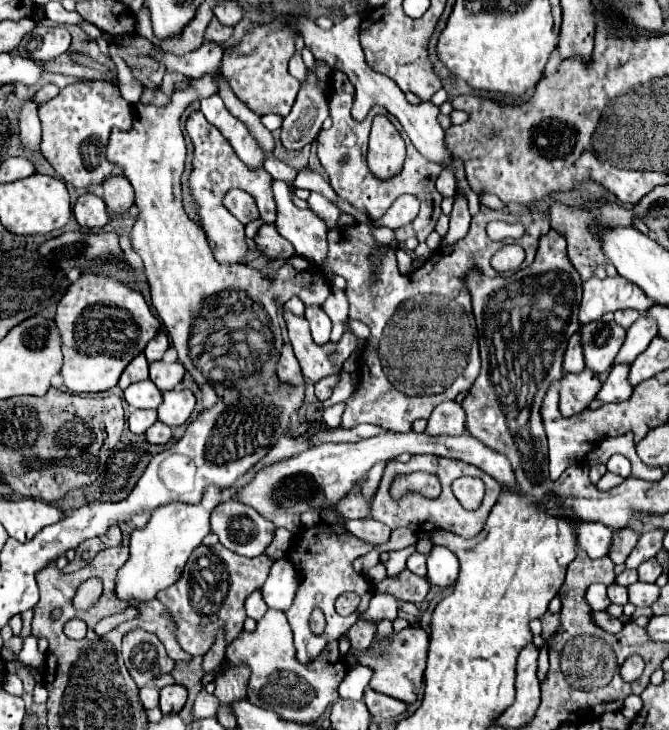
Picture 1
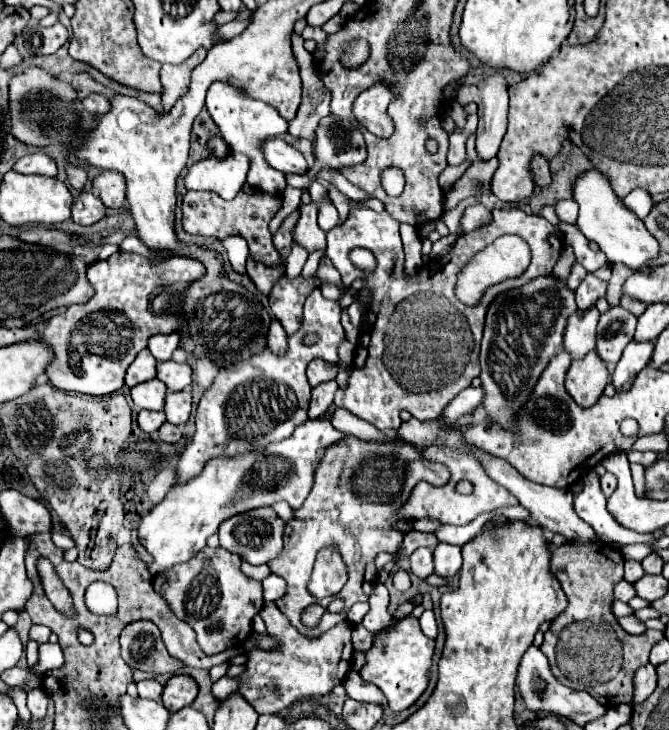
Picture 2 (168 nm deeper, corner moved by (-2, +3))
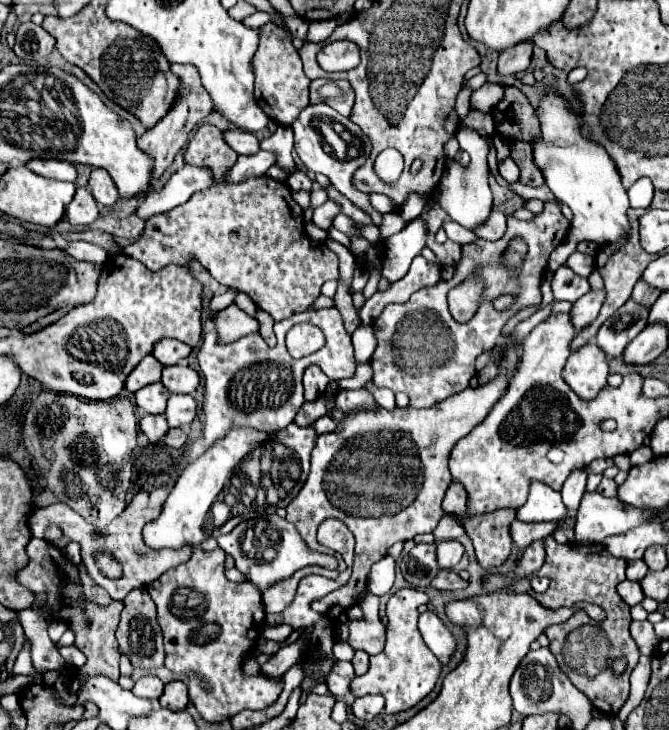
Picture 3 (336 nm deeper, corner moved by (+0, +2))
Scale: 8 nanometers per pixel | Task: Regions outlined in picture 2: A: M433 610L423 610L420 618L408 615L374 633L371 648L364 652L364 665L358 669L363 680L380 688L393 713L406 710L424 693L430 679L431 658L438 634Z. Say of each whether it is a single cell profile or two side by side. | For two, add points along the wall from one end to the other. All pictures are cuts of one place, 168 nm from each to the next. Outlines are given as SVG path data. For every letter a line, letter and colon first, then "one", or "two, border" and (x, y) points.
A: two, border (418, 619), (422, 631), (428, 637), (434, 639)

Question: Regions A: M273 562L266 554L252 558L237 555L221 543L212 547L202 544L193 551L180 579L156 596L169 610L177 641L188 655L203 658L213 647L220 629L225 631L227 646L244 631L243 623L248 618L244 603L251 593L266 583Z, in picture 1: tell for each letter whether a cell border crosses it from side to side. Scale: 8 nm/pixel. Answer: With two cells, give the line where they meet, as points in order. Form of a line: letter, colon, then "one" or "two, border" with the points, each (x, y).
A: one

